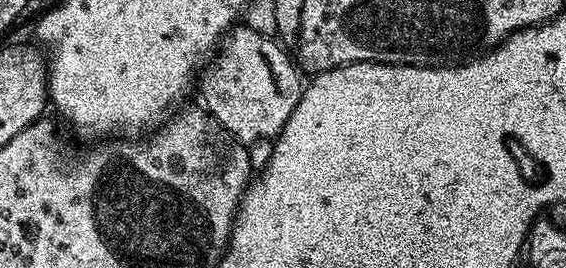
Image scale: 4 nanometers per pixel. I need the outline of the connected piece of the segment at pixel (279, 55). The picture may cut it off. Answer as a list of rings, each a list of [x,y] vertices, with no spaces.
[[[238,23],[222,38],[212,60],[201,70],[201,104],[247,147],[253,146],[253,141],[277,138],[302,98],[303,74],[291,54],[289,57],[285,52],[289,53],[274,37],[265,37]]]

